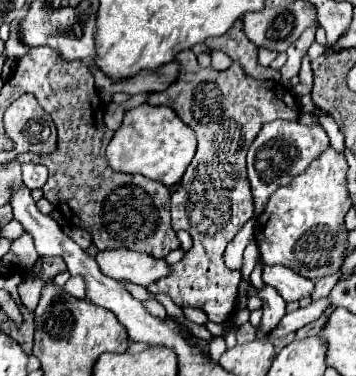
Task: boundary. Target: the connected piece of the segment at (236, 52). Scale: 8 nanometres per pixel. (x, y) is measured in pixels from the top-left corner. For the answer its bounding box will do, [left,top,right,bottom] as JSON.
[205,18,279,80]

